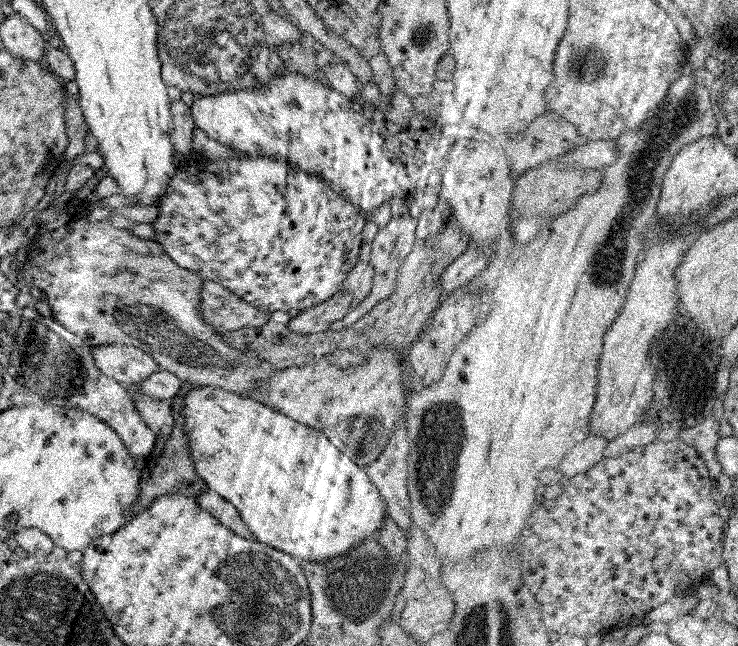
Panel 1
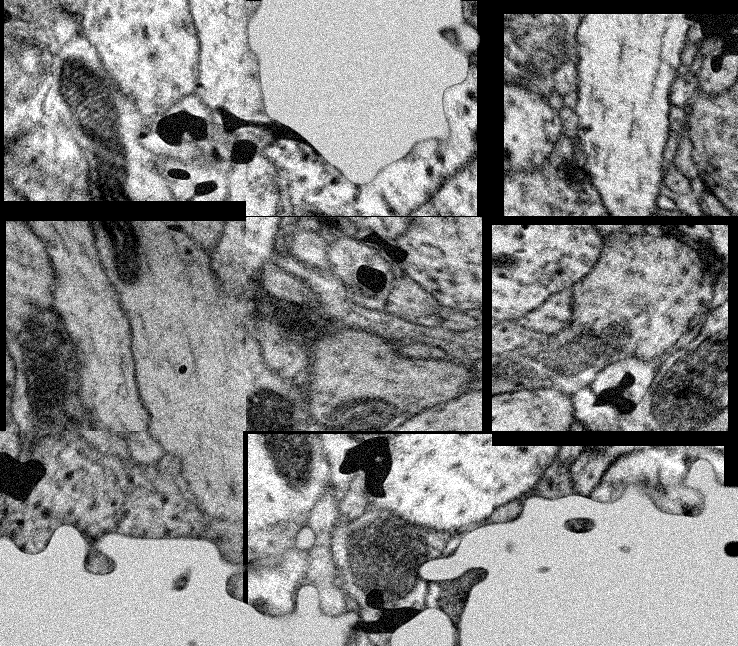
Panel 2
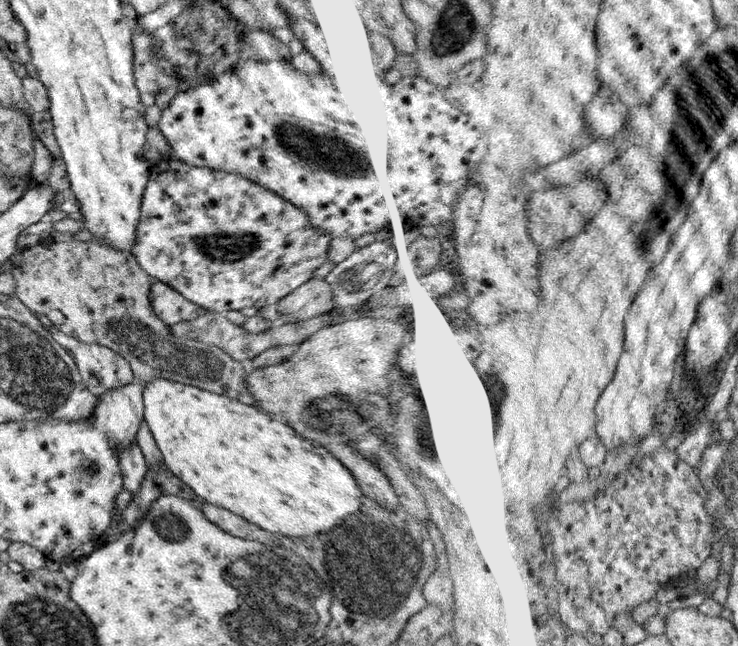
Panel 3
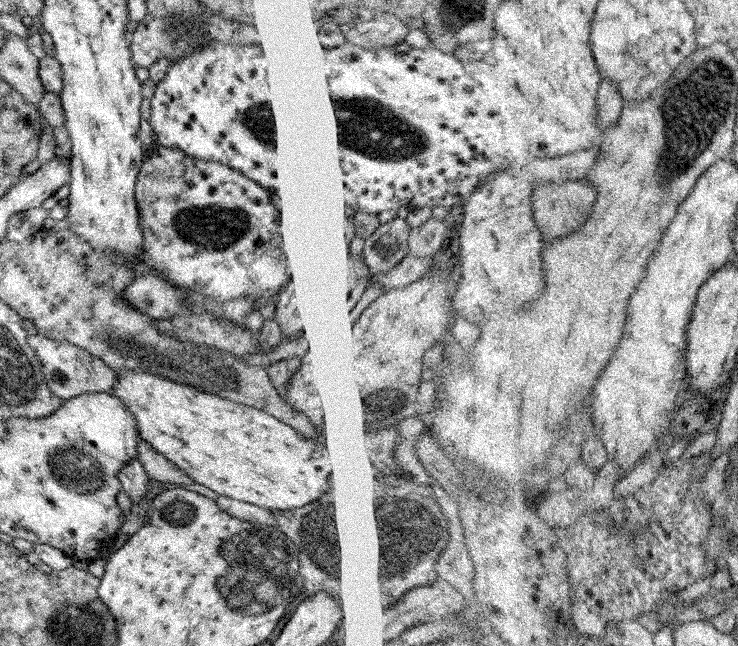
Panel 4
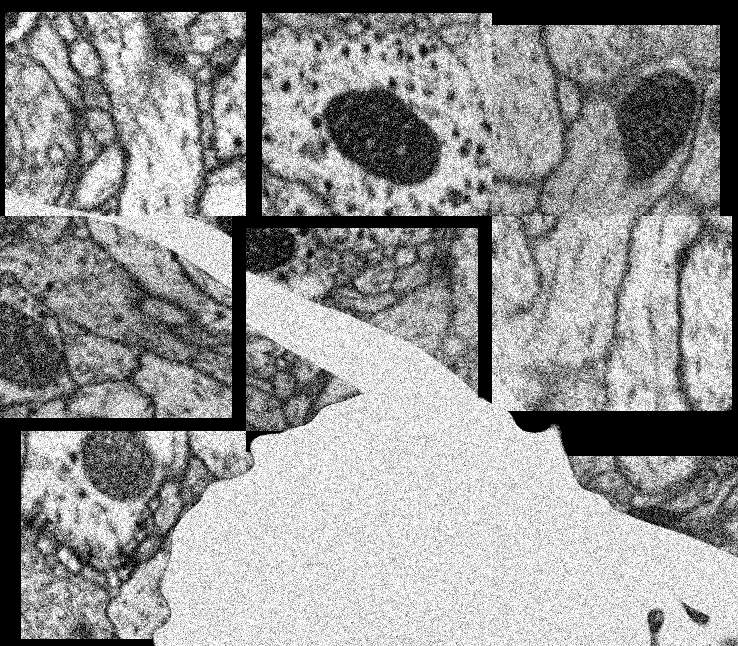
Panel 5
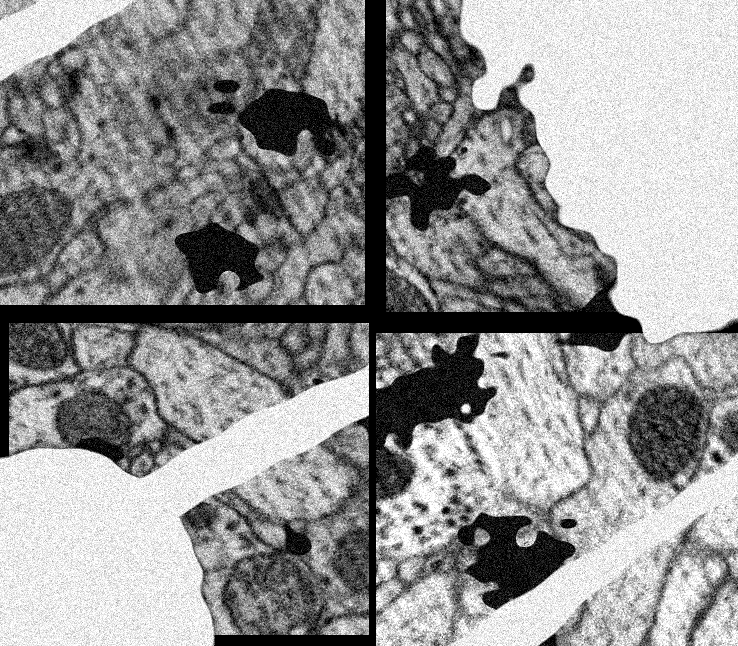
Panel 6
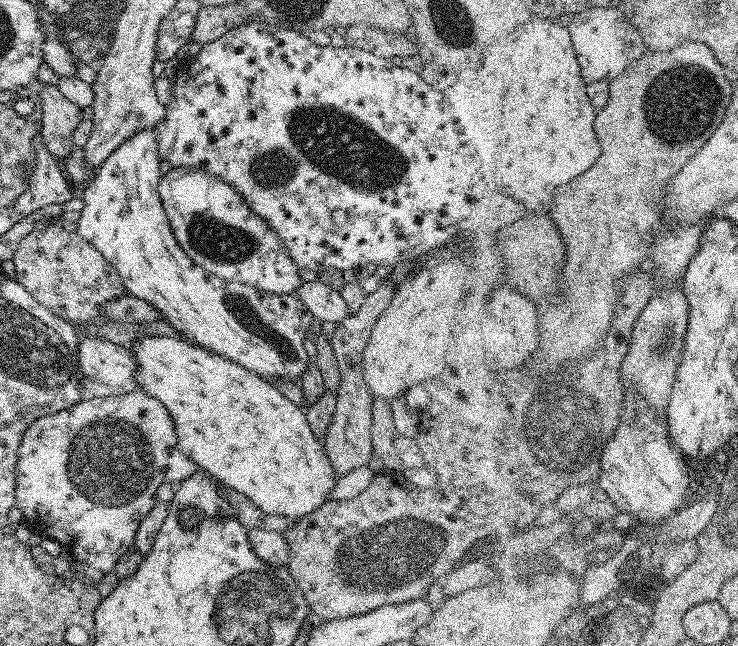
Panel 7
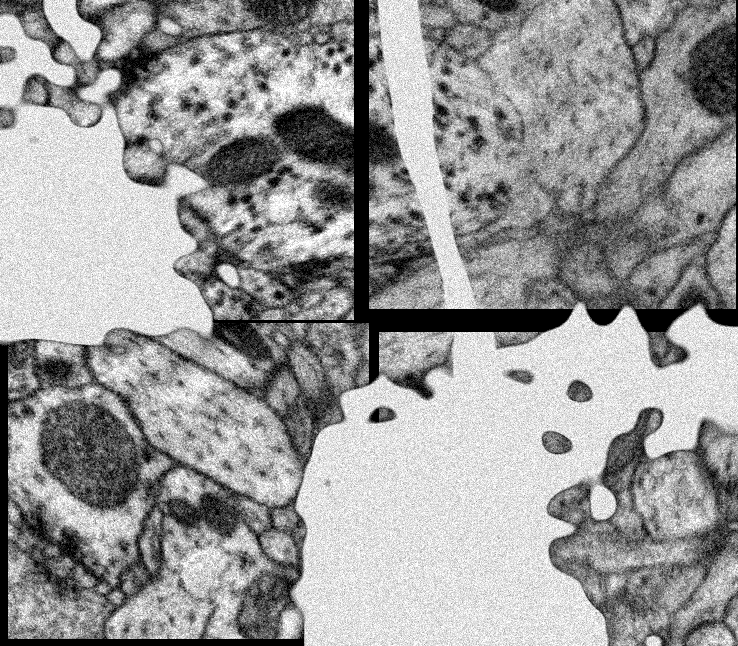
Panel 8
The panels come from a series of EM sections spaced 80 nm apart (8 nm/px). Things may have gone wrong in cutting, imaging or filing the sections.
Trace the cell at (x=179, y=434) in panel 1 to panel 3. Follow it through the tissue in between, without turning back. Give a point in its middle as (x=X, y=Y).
(x=163, y=481)

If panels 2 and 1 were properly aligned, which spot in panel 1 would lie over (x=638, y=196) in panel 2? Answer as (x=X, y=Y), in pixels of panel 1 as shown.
(x=129, y=186)

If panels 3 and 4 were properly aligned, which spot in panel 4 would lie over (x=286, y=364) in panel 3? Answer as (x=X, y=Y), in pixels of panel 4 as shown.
(x=301, y=370)

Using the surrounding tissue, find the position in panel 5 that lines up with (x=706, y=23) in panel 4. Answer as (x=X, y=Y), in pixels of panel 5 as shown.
(x=662, y=40)

